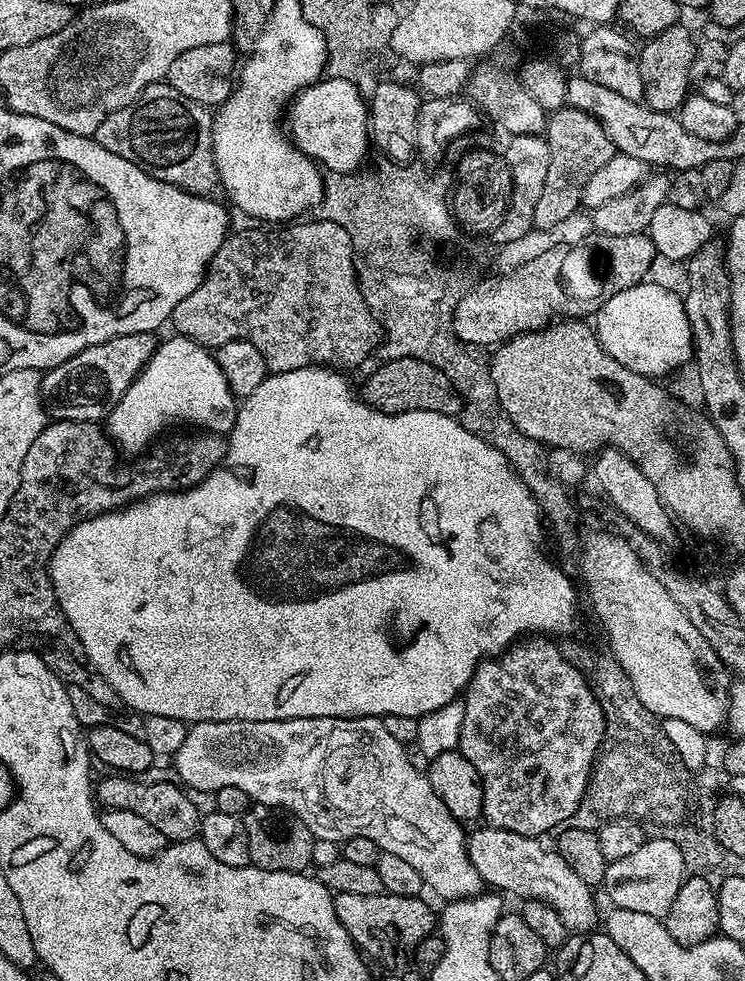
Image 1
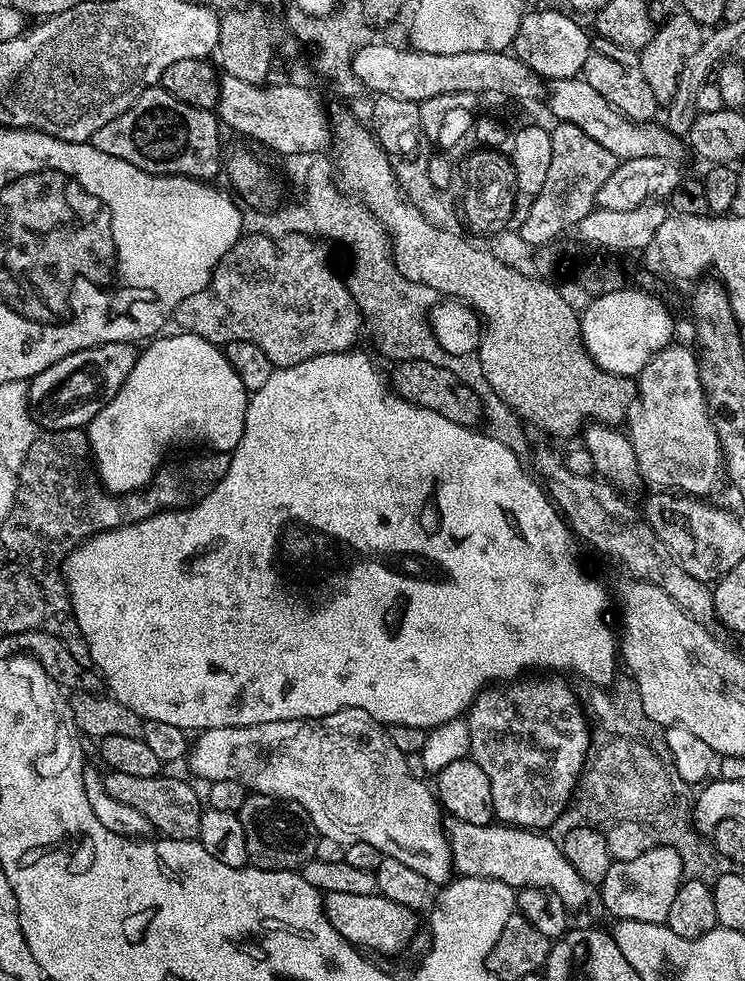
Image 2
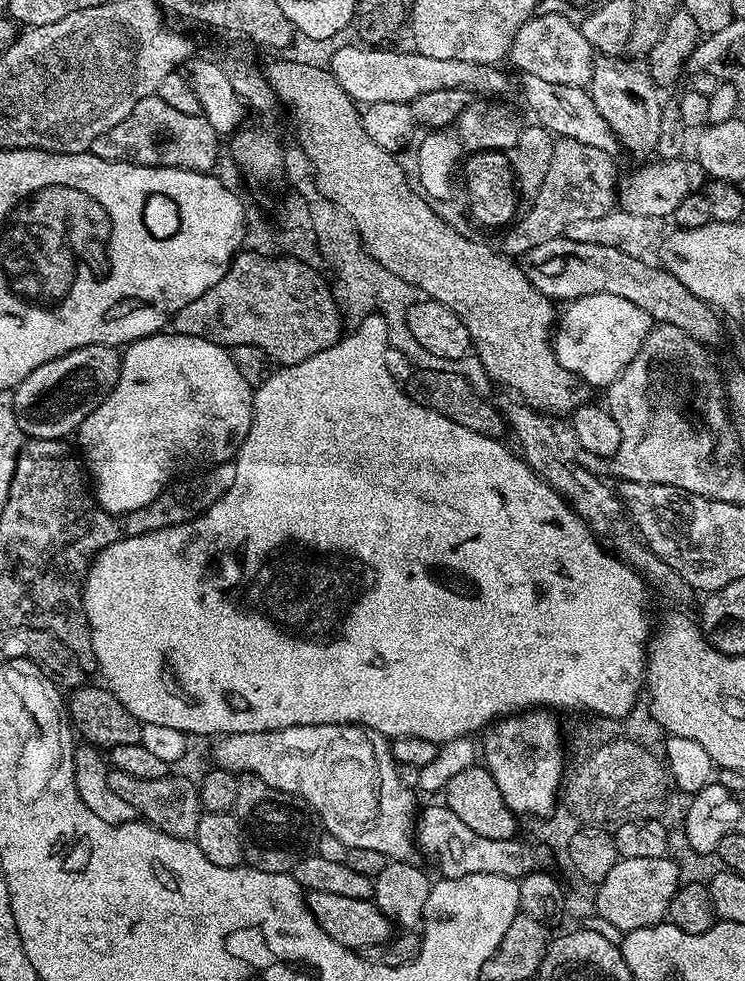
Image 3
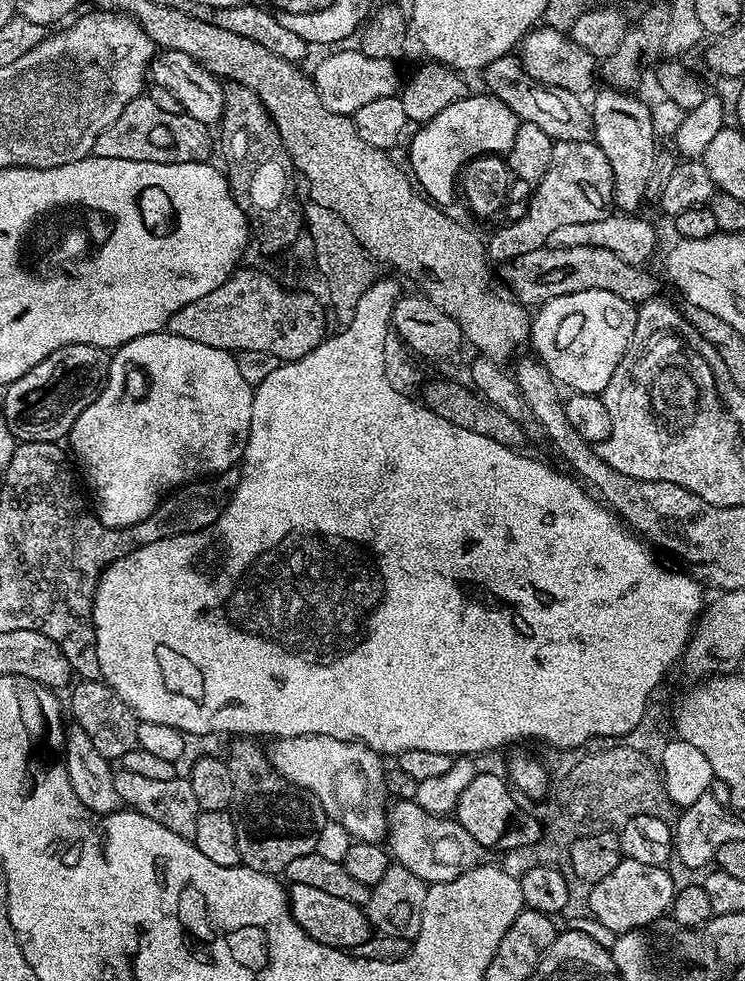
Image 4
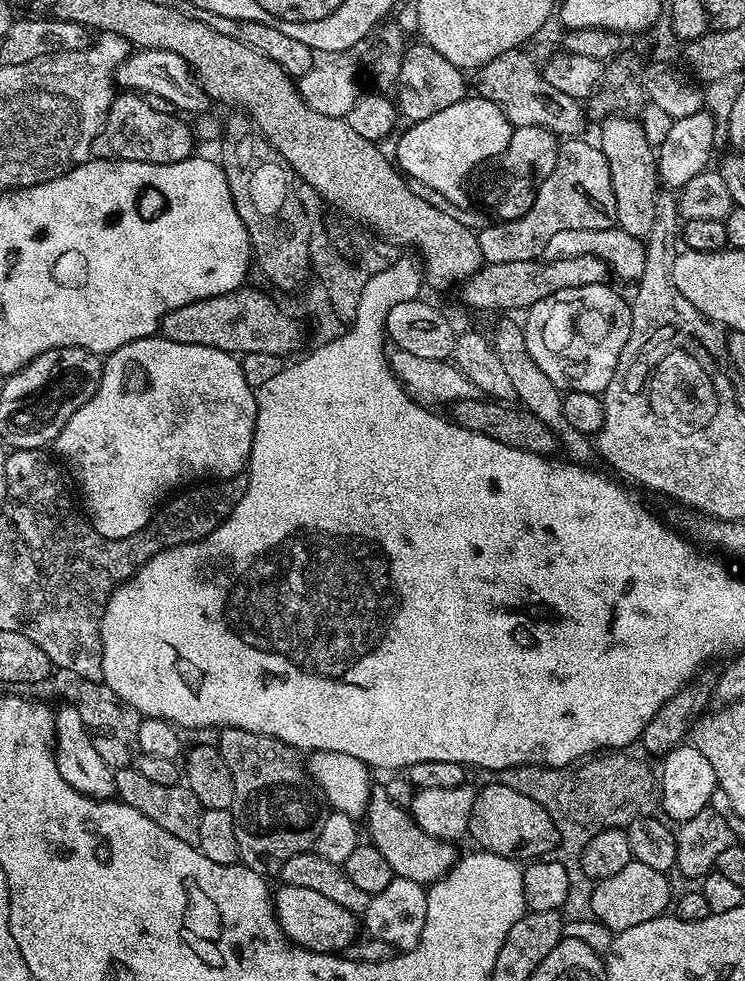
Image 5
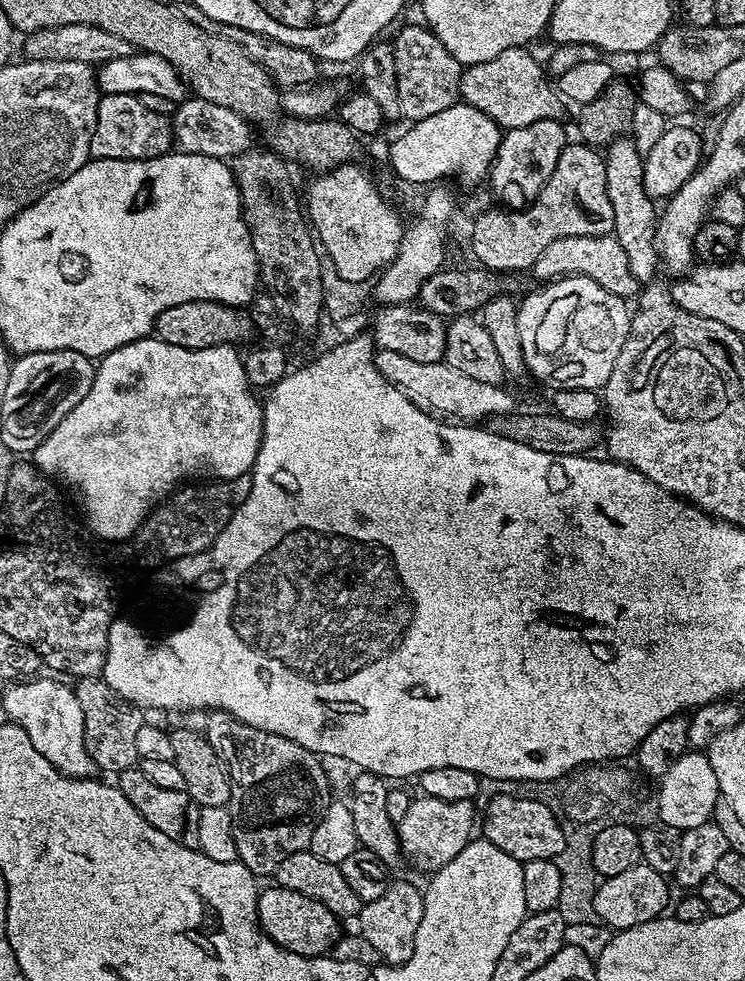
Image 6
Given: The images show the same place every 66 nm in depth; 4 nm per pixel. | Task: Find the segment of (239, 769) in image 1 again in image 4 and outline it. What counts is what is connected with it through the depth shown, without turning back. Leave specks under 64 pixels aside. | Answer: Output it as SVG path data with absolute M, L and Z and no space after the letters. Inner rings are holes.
M285 736L277 739L273 744L276 745L270 748L270 759L276 773L279 776L285 776L297 788L314 794L325 817L344 826L351 834L353 841L361 840L379 844L387 837L388 813L386 809L390 804L390 793L386 771L384 772L383 762L385 763L385 761L382 759L381 753L367 748L365 744L329 736Z

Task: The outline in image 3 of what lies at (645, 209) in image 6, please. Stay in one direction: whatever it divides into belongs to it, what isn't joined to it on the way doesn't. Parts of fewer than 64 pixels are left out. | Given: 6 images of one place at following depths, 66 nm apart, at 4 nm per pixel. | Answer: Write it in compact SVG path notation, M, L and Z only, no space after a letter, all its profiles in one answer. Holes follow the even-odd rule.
M620 56L597 59L592 65L592 80L587 91L591 92L594 106L598 106L602 118L606 118L619 147L625 148L632 156L648 158L656 151L662 125L662 99L656 93L659 92L658 85L641 65L639 68L636 64L639 63Z

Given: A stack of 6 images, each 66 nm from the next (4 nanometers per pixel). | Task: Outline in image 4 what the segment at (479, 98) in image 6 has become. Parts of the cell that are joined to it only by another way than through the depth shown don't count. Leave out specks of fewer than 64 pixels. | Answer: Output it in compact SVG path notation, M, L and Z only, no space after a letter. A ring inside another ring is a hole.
M509 54L502 58L494 58L488 67L483 69L483 86L491 95L497 96L510 106L517 118L525 124L533 124L546 130L553 141L558 140L592 140L592 114L587 103L584 104L579 95L570 90L558 90L530 78L520 62L519 55Z

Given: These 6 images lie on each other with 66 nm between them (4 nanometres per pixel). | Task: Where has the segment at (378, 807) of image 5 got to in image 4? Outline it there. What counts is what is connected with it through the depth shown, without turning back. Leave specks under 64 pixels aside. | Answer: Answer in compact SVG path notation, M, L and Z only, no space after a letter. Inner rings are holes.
M397 799L387 813L386 846L391 857L395 863L404 865L412 874L417 874L425 884L450 882L466 870L485 863L486 849L474 842L473 836L462 830L460 823L451 815L435 816L432 812L422 810L415 799Z

